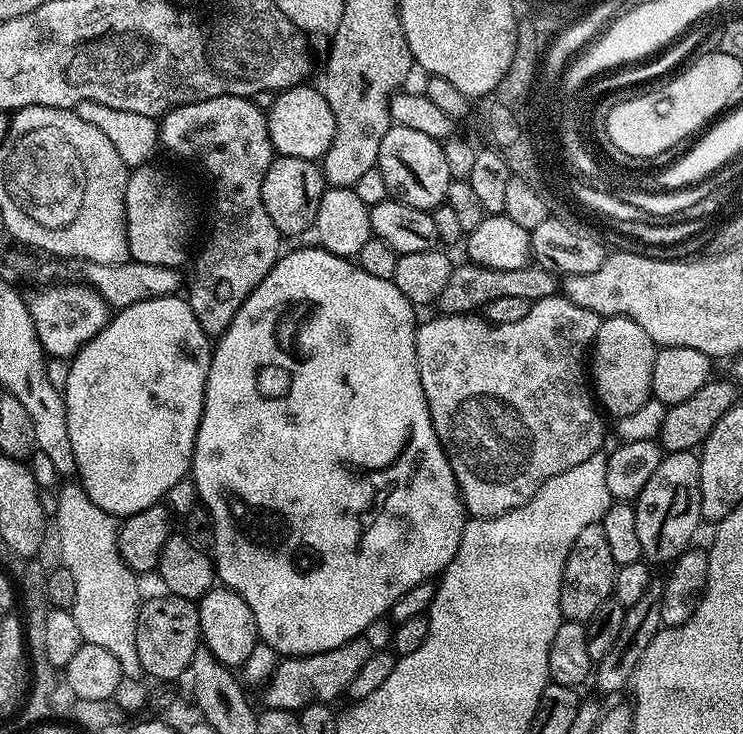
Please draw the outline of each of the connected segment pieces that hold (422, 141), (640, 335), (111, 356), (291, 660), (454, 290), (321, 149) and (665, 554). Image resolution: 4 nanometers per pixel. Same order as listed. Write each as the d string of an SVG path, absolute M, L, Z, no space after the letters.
M406 126L389 128L386 138L382 138L382 146L378 146L376 167L380 169L382 178L386 178L389 193L405 204L431 210L447 201L448 188L453 182L450 166L446 164L443 143L430 138L430 134Z
M609 316L601 319L598 334L590 349L590 384L594 389L594 396L599 407L609 417L612 415L612 418L619 418L633 414L650 399L652 396L652 371L657 351L658 345L648 337L646 330L642 330L642 326L638 326L638 322L625 316Z
M183 295L150 298L146 302L138 302L134 306L119 309L109 319L106 327L96 335L82 350L71 357L69 377L66 381L64 405L66 406L66 422L70 430L70 446L74 446L74 462L78 483L84 488L94 506L108 512L115 518L123 518L138 514L138 510L146 510L146 506L161 503L167 497L170 486L174 482L185 479L192 466L192 451L196 445L196 435L200 429L200 419L204 413L204 391L210 374L210 362L214 344L207 334L198 326L198 318L194 318L194 310L188 305Z
M381 618L370 622L362 634L350 638L350 642L342 642L342 646L334 646L334 650L326 650L309 656L289 656L281 659L267 677L268 689L264 692L264 704L270 708L299 713L307 704L328 704L347 693L350 682L362 670L370 654L383 652L392 643L394 624L391 619Z
M464 262L461 268L460 265L453 267L450 279L436 300L435 307L445 316L476 314L498 298L526 298L529 302L535 302L553 295L557 288L557 277L535 262L529 262L525 268L518 270L494 270L483 268L480 264Z
M305 82L290 88L285 88L283 92L275 97L272 109L267 109L268 133L272 139L273 149L281 156L293 156L303 160L319 161L328 151L334 142L336 133L336 123L334 122L334 110L330 110L330 102L320 93L319 87Z
M695 451L669 452L661 459L658 470L650 477L650 482L642 486L642 494L634 501L638 518L638 542L642 542L642 557L649 565L671 565L688 551L696 536L696 527L702 524L700 514L700 458Z

